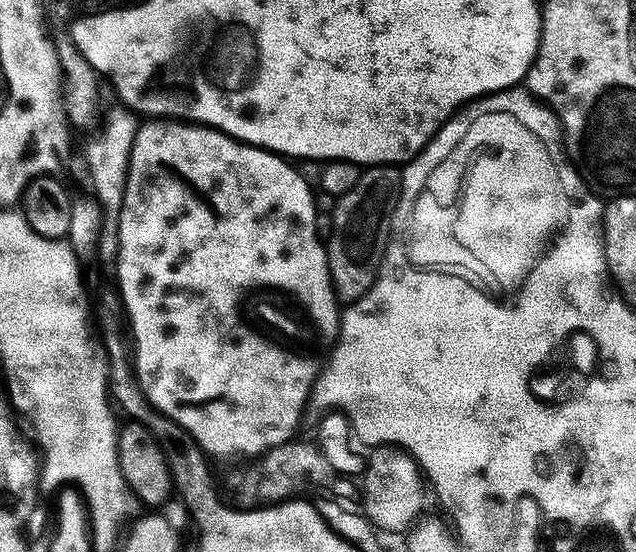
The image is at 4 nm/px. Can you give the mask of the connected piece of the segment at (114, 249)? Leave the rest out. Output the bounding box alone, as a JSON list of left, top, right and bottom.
[86,107,140,265]

